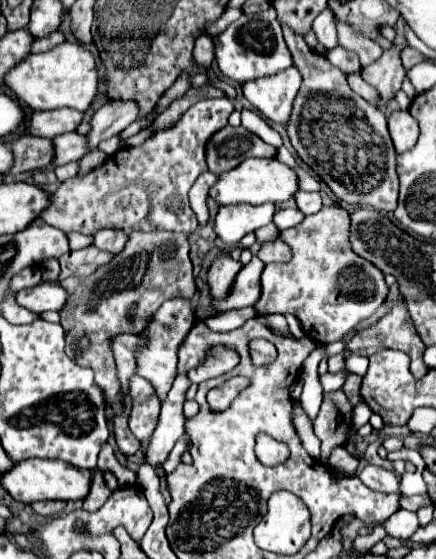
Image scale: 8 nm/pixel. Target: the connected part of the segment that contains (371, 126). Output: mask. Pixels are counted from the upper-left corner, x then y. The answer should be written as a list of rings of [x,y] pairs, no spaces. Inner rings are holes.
[[[287,28],[283,34],[293,64],[303,76],[285,126],[295,152],[321,176],[321,180],[325,180],[339,200],[353,206],[371,206],[375,210],[393,212],[397,208],[399,180],[395,174],[395,150],[387,132],[385,114],[357,96],[349,88],[347,76],[325,56],[311,52],[301,36]]]

